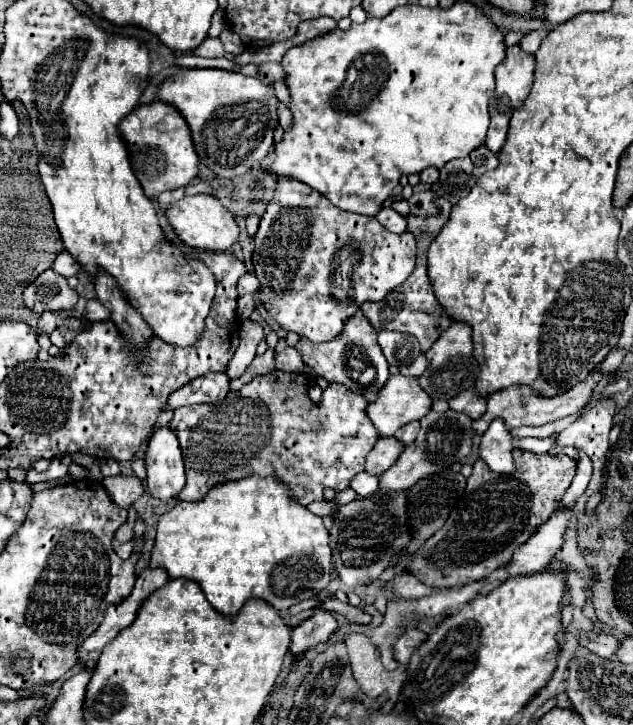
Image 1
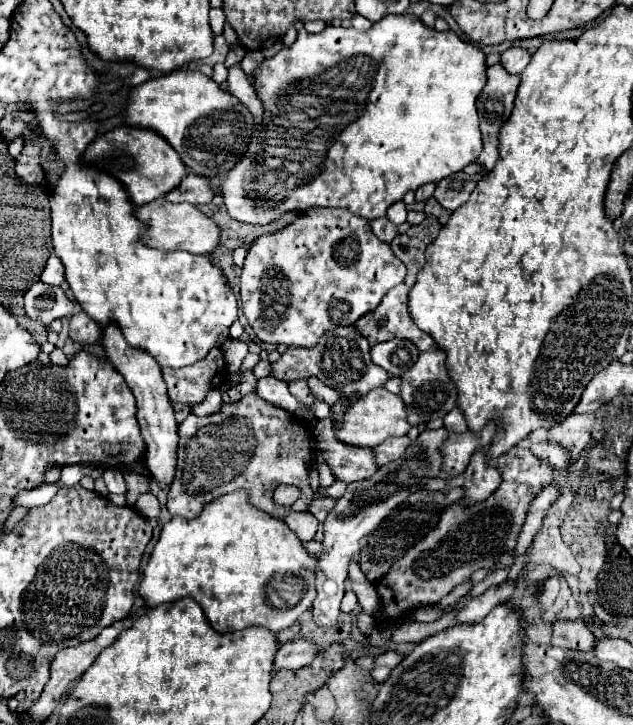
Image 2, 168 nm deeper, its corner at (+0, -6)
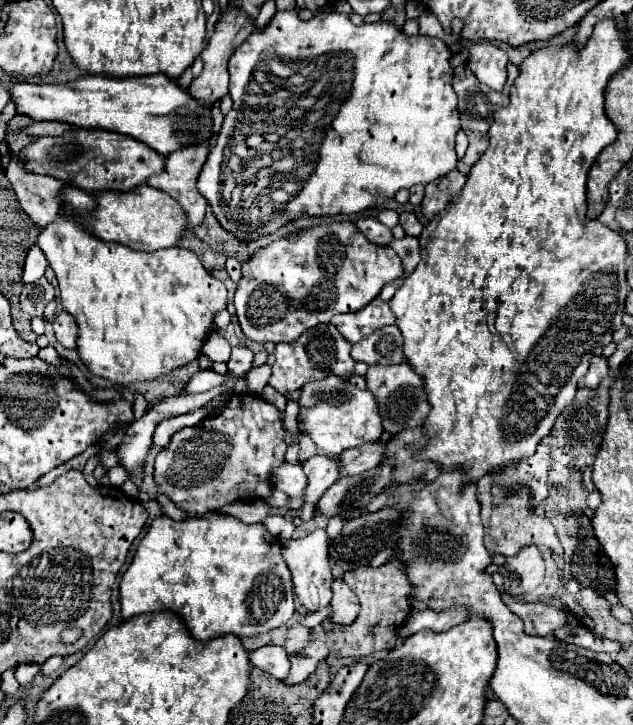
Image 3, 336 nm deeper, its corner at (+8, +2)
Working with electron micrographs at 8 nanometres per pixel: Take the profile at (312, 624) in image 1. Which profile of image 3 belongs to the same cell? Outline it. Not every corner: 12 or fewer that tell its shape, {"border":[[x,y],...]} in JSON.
{"border":[[277,645],[249,653],[249,663],[277,679],[291,665],[287,651]]}

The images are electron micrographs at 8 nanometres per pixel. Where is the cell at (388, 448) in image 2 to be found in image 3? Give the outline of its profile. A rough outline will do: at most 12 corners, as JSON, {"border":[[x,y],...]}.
{"border":[[383,443],[359,445],[339,455],[339,477],[379,465]]}

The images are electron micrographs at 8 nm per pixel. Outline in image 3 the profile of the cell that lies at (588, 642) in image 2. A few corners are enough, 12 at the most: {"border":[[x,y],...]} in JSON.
{"border":[[503,593],[505,605],[523,619],[527,635],[551,635],[567,613],[545,603],[521,603]]}

